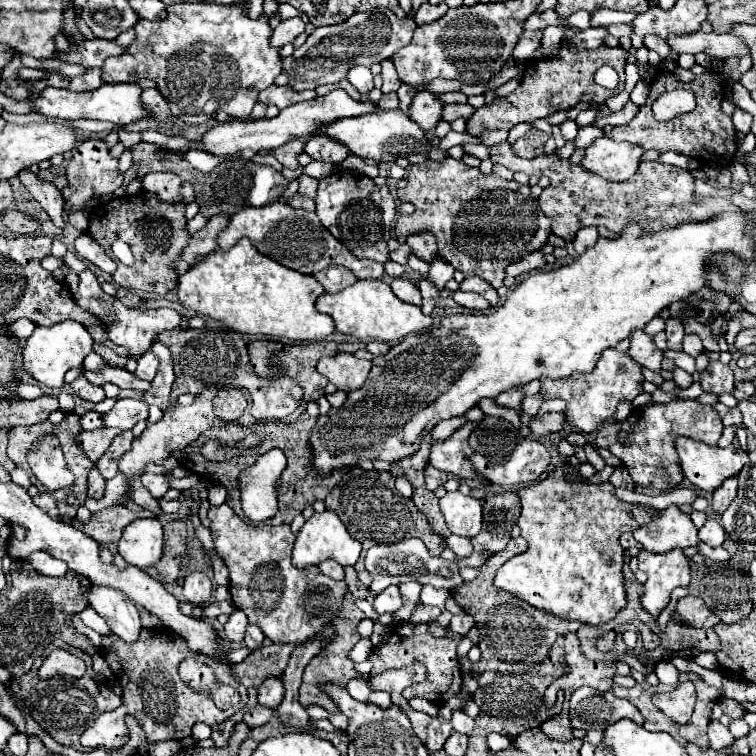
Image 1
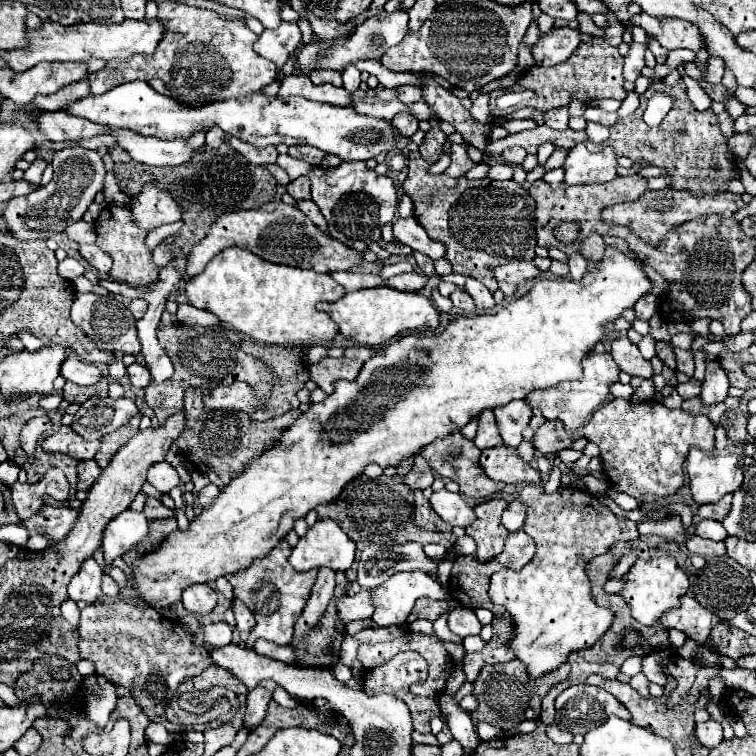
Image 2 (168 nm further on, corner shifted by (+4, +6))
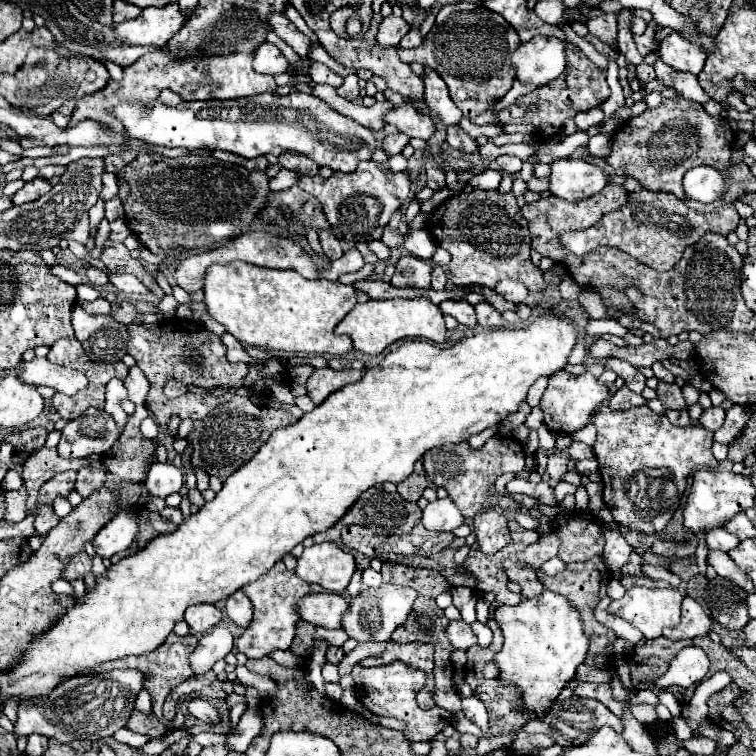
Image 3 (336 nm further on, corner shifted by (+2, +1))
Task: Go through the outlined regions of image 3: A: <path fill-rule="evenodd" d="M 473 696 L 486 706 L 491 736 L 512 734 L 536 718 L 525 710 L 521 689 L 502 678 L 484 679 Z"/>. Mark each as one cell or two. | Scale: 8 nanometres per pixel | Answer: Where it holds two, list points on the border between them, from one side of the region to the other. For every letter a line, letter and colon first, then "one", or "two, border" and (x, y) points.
A: one

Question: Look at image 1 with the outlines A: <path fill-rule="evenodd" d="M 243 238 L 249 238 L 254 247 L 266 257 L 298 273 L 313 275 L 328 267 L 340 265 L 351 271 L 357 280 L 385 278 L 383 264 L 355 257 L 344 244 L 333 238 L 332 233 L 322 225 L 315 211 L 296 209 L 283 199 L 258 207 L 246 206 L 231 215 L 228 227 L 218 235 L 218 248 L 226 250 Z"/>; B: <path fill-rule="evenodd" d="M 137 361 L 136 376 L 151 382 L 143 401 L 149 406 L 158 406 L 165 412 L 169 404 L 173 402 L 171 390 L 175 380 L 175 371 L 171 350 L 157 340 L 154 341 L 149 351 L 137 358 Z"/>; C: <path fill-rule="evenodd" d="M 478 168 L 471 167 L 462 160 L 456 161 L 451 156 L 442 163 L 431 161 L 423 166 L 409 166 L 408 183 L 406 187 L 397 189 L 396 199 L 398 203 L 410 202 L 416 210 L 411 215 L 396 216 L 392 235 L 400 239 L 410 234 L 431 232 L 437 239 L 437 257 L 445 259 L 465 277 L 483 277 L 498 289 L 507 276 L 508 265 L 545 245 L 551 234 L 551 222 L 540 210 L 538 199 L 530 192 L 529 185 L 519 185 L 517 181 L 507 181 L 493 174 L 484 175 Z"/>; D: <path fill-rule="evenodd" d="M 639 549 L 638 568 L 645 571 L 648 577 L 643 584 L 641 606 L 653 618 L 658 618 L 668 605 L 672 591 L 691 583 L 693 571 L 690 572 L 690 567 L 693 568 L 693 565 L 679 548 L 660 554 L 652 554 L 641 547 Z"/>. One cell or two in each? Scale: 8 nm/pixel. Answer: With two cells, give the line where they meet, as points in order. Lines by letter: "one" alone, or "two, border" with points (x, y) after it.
A: one
B: two, border (151, 349), (159, 359), (157, 371), (151, 382)
C: one
D: one

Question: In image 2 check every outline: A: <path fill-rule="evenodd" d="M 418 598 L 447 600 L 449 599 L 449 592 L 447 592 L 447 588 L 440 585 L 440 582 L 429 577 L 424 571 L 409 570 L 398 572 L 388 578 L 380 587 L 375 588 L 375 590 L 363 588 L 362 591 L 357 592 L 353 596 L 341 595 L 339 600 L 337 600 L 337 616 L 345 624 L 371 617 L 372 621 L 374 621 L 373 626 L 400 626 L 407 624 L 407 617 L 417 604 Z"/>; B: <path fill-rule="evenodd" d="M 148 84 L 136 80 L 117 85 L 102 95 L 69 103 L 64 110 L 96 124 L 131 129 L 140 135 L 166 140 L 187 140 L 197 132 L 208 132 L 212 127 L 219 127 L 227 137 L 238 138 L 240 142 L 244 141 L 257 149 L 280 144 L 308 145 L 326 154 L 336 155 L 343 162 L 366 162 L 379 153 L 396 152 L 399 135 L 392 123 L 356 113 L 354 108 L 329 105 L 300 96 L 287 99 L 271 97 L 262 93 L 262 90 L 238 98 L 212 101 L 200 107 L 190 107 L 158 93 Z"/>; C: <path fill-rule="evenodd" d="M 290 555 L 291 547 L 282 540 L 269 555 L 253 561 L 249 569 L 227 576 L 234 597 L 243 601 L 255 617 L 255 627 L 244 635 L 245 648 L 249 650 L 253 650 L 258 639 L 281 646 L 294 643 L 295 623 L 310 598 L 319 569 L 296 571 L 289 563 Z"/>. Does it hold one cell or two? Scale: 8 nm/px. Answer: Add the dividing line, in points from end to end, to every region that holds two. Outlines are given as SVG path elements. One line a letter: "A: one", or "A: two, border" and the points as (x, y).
A: two, border (373, 590), (370, 593), (370, 601), (373, 607), (371, 616)
B: one
C: one

